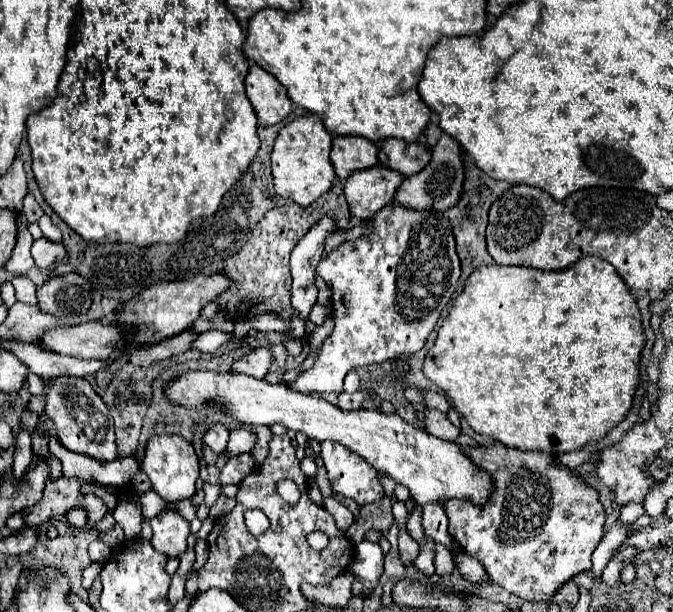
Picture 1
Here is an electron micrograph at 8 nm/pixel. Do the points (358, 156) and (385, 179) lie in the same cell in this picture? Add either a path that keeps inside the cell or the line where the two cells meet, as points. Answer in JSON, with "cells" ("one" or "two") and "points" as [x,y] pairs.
{"cells":"two","points":[[346,180],[353,173],[358,173],[359,171],[373,168],[374,166],[377,166],[379,163]]}

